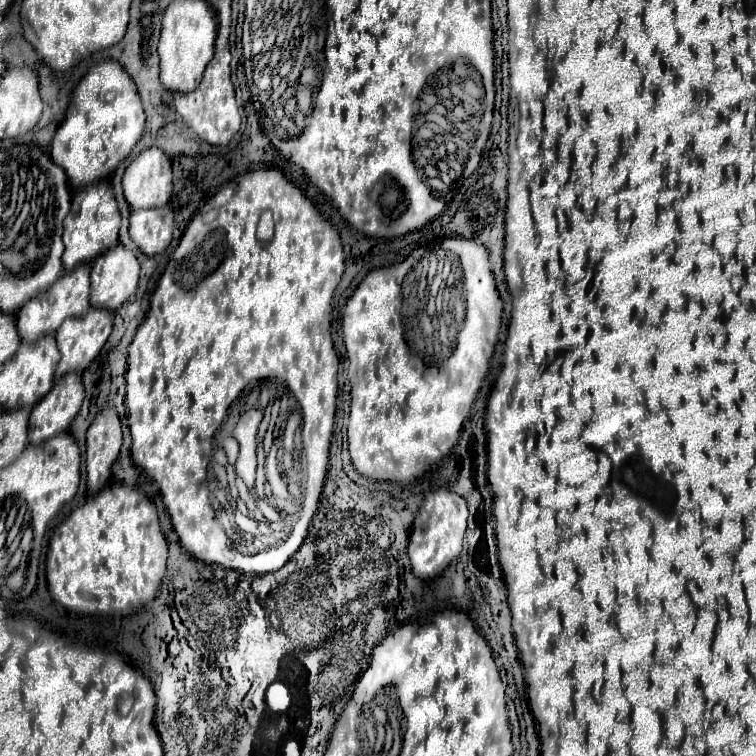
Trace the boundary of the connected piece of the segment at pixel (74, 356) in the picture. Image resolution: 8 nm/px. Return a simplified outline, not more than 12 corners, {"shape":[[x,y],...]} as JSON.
{"shape":[[111,313],[65,319],[55,375],[83,373],[111,335]]}

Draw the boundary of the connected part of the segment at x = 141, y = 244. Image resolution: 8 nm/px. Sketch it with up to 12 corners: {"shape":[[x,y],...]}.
{"shape":[[173,211],[131,213],[129,235],[147,257],[173,241]]}

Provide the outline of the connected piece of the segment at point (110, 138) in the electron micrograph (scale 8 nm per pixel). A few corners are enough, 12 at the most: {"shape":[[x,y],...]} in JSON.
{"shape":[[119,63],[89,69],[53,137],[73,187],[107,179],[143,137]]}

